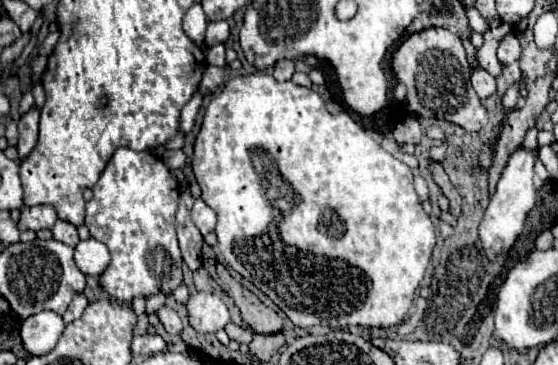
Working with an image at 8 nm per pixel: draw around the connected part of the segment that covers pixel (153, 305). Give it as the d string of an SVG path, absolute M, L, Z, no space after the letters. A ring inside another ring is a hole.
M162 292L153 295L152 297L148 298L146 301L146 309L145 312L147 315L150 314L157 314L157 311L164 305L166 299L166 295Z

